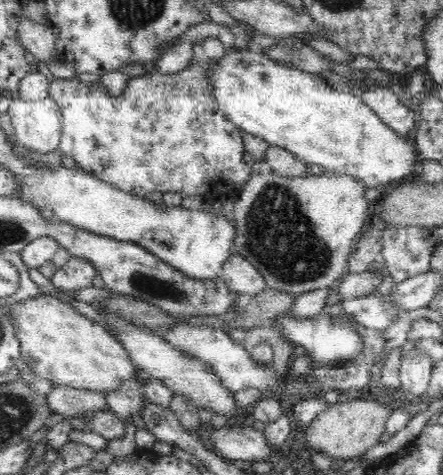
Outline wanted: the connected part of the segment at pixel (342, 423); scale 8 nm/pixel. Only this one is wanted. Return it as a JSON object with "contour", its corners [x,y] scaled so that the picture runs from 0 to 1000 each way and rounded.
{"contour":[[[801,834],[795,846],[740,853],[736,863],[695,897],[688,909],[693,937],[702,947],[725,952],[745,964],[808,964],[833,943],[860,931],[860,918],[869,914],[871,888],[883,869],[885,863],[871,851],[844,846],[831,834],[819,838]]]}

